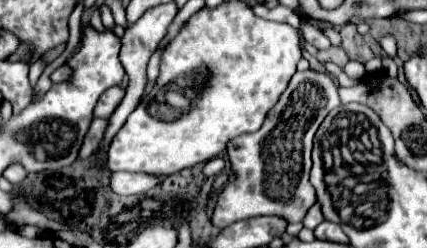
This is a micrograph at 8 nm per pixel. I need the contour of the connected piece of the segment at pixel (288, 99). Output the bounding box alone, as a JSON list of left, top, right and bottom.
[211,69,339,229]

